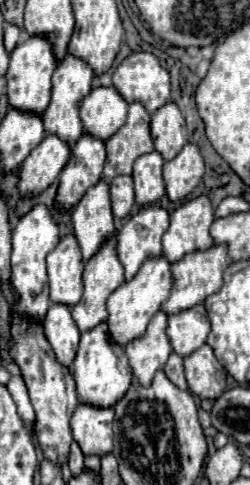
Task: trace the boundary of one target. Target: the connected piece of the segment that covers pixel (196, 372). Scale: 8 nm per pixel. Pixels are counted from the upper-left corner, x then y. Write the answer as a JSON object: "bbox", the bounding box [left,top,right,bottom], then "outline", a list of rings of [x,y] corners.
{"bbox":[184,345,226,399],"outline":[[[202,345],[192,355],[184,357],[188,391],[200,399],[218,399],[226,389],[226,371],[214,357],[210,345]]]}

